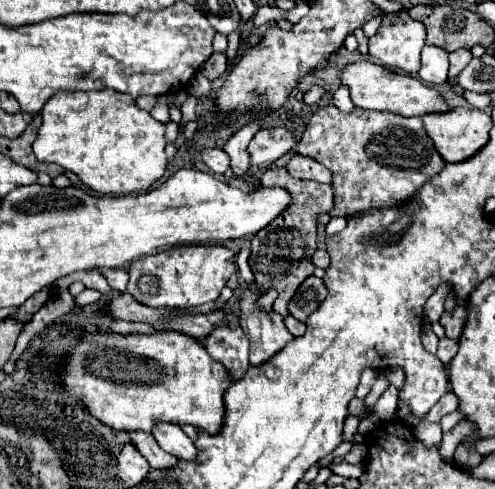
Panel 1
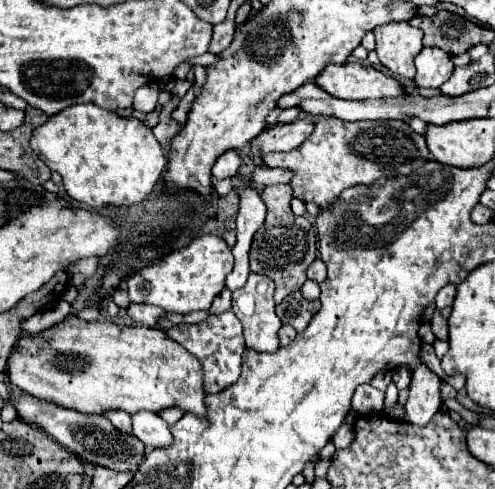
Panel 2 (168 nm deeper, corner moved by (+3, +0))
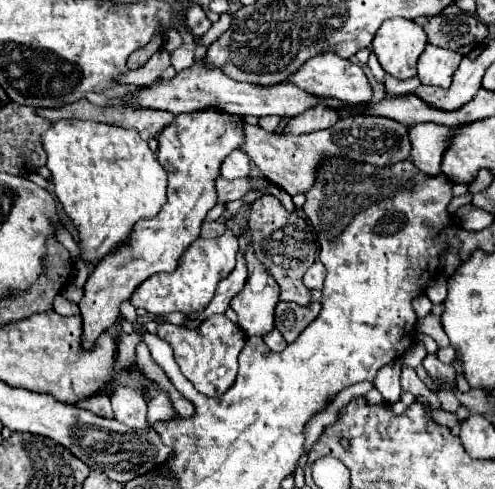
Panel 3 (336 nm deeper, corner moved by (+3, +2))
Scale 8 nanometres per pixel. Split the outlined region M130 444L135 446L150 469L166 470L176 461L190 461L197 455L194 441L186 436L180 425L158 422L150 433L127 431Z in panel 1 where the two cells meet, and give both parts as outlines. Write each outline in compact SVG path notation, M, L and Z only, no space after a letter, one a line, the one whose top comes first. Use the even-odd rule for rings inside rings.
M158 422L150 433L163 451L178 460L190 461L197 455L194 441L186 436L180 425Z
M141 430L127 431L130 444L135 446L143 458L147 460L150 469L166 470L175 466L178 461L175 456L168 454L160 448L151 433L142 432Z

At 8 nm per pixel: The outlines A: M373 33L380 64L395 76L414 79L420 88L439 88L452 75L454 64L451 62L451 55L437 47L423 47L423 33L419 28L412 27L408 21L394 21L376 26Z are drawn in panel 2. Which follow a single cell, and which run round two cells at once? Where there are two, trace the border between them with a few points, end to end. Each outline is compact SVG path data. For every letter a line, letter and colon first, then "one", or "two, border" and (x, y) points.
A: two, border (423, 47), (414, 59), (414, 78)

